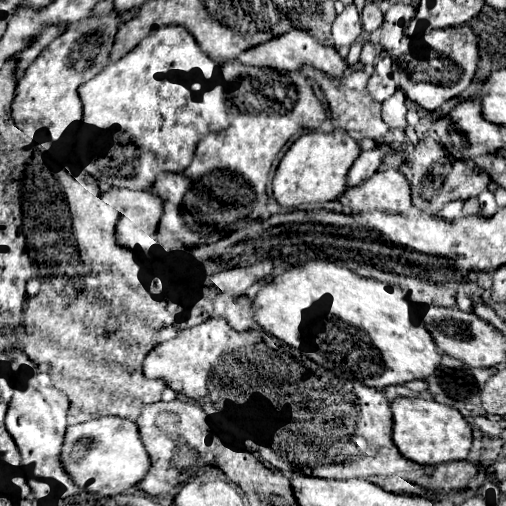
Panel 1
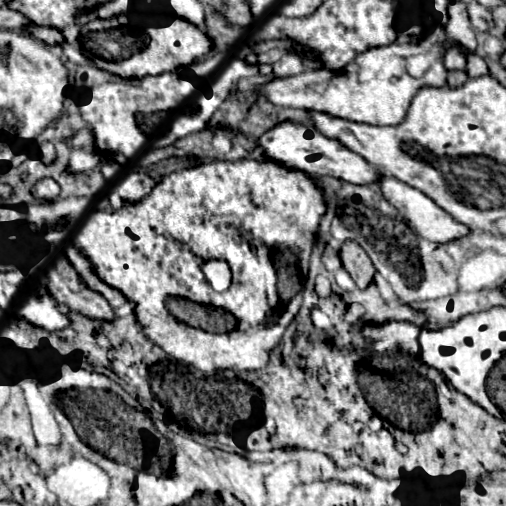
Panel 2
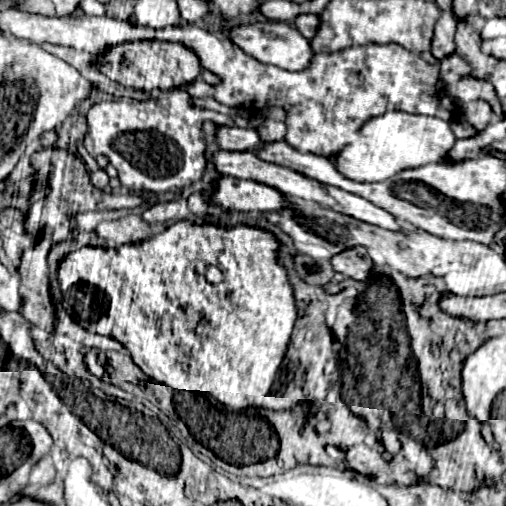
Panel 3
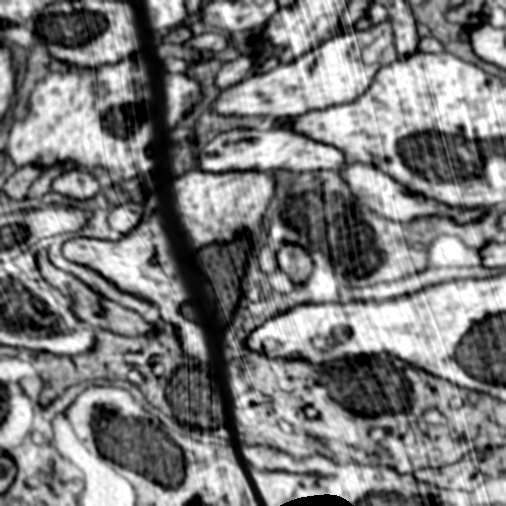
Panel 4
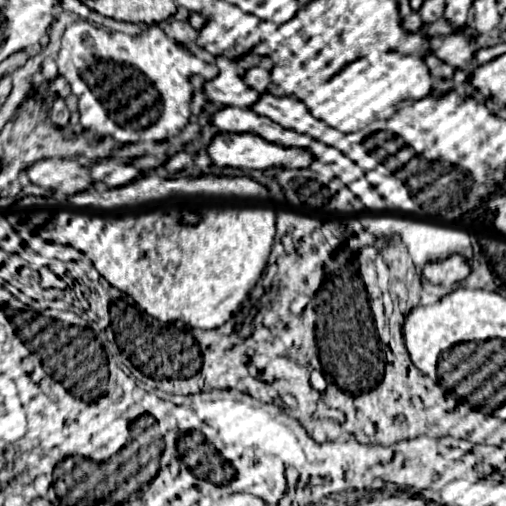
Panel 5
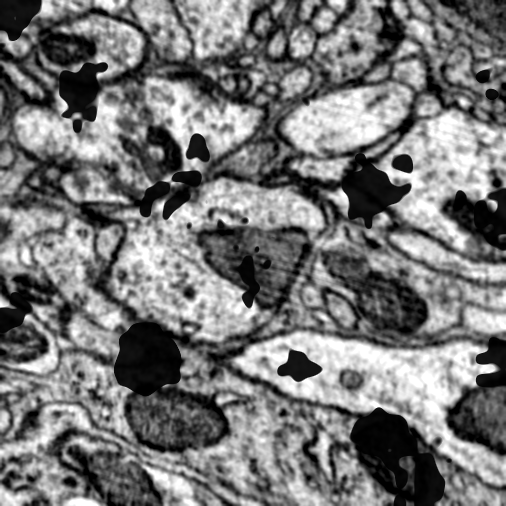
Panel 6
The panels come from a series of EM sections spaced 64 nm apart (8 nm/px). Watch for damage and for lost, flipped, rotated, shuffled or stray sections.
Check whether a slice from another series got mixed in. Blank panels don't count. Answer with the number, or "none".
1

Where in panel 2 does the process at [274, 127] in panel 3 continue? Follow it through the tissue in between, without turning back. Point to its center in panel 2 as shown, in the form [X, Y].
[292, 64]

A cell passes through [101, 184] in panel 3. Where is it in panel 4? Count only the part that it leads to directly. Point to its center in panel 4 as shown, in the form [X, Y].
[79, 186]

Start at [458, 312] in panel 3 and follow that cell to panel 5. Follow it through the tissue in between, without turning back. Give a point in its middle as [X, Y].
[454, 268]

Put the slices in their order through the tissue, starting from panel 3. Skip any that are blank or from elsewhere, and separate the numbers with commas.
3, 5, 2, 4, 6

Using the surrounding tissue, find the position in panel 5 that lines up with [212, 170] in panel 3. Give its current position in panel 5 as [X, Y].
[191, 126]

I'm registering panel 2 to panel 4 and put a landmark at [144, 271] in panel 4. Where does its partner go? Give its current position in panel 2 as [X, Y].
[135, 257]

